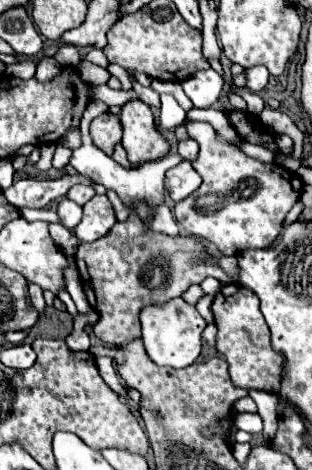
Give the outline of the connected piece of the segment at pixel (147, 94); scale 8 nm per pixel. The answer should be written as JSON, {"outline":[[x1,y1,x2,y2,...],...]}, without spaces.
{"outline":[[131,80,131,82,133,82,133,90,139,94,139,98,143,102,158,109,161,107,160,95,157,92,153,92,151,87,139,86,139,82,135,82,135,80]]}

